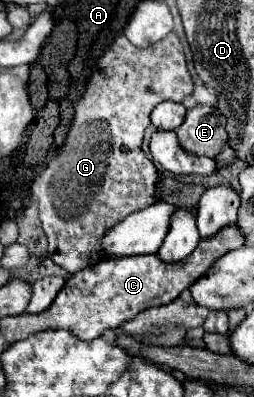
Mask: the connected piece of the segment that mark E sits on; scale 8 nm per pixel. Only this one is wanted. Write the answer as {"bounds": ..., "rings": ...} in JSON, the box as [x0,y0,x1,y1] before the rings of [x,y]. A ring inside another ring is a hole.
{"bounds":[175,105,227,157],"rings":[[[195,105],[189,109],[185,121],[175,133],[181,147],[195,155],[217,157],[227,143],[225,117],[209,105]]]}

